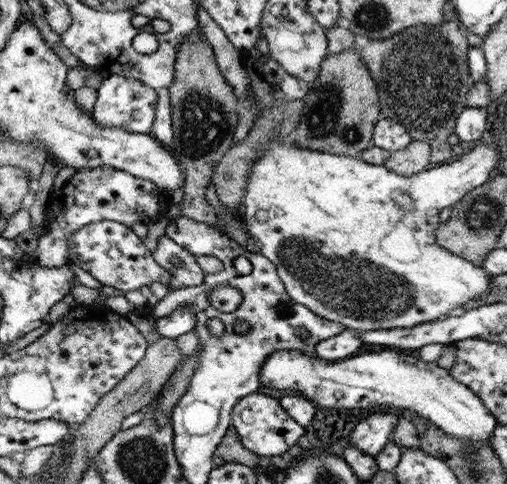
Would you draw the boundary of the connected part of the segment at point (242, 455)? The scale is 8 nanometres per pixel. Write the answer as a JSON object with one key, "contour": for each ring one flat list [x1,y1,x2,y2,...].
{"contour":[[231,425,222,442,218,444,218,448,215,448,213,463,217,467,227,463,237,463,253,468,259,464,260,457,242,445,236,429]]}

